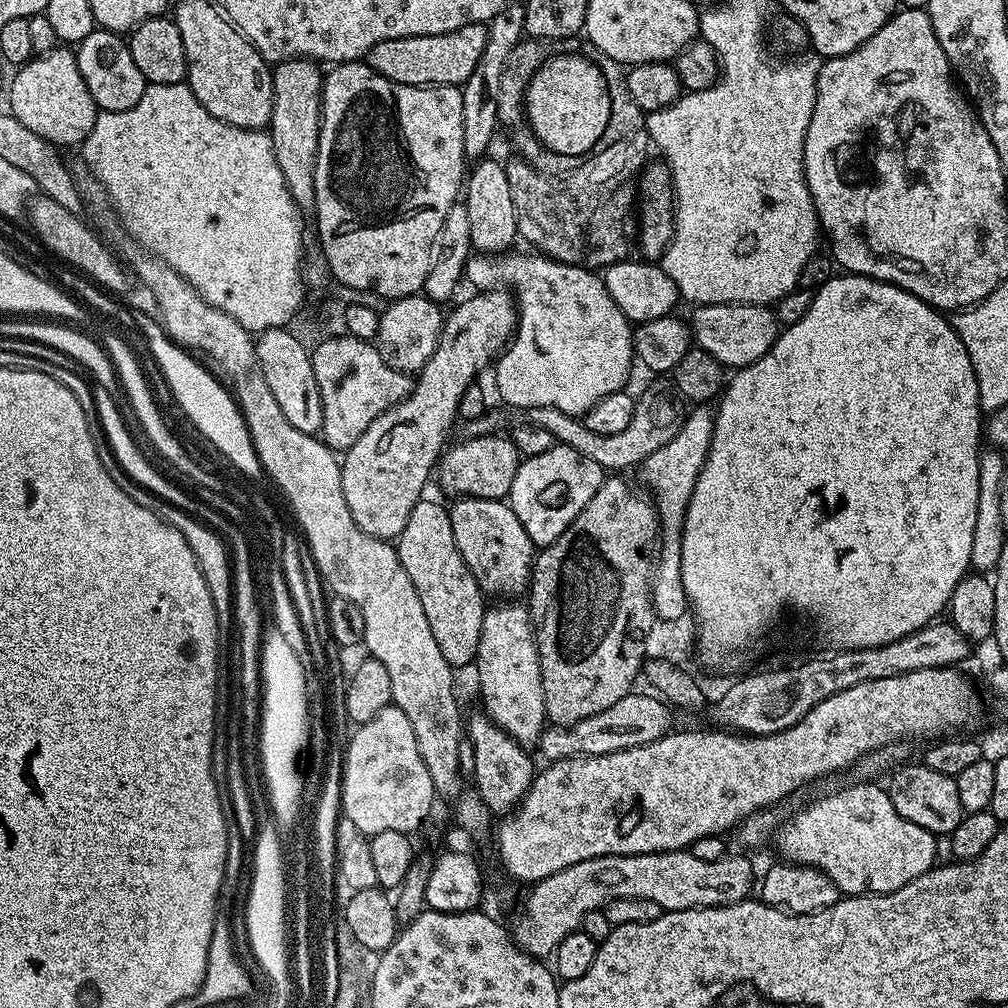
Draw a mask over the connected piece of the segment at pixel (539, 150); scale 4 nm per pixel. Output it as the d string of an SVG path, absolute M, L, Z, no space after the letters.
M525 38L520 40L517 46L514 46L513 53L506 60L506 67L502 72L501 85L498 90L498 122L504 127L510 126L511 132L516 135L513 138L513 149L515 152L526 154L526 158L530 162L534 162L538 168L542 166L544 172L552 172L556 170L558 173L576 170L582 166L582 162L586 159L585 155L568 155L566 157L558 155L556 152L549 151L540 140L534 136L532 128L529 126L524 110L525 91L530 81L533 80L534 74L543 66L550 55L549 43L544 40L533 40Z

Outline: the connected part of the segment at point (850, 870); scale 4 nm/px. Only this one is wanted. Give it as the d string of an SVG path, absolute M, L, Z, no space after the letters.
M856 783L860 784L853 788L840 788L806 805L801 812L793 814L792 820L785 819L774 833L774 845L784 855L781 857L785 861L808 864L825 872L844 896L893 892L906 886L906 882L914 882L914 878L926 874L937 863L937 833L922 830L922 826L914 826L914 822L906 822L906 818L894 810L894 802L890 802L887 791L876 785L879 783Z

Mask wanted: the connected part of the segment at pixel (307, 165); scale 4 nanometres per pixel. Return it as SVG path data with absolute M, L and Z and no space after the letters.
M301 58L275 65L272 74L272 118L270 135L274 142L274 158L278 158L278 170L286 178L286 186L294 202L302 210L316 207L314 170L320 141L320 114L324 102L324 77L317 61Z

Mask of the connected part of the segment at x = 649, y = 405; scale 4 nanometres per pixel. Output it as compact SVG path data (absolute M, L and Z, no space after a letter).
M656 386L651 391L643 393L636 401L634 418L630 418L630 426L626 426L626 430L621 430L618 434L590 434L590 430L586 430L583 419L562 414L562 410L554 410L554 406L527 409L526 420L527 423L538 426L542 430L550 430L553 441L570 446L578 450L578 454L586 454L586 458L594 458L598 466L620 474L625 471L623 468L632 468L635 464L636 467L643 465L644 460L650 458L650 454L654 454L654 450L666 446L666 442L670 442L670 438L674 438L674 434L680 432L682 411L680 412L679 406L676 405L677 397L669 392Z

